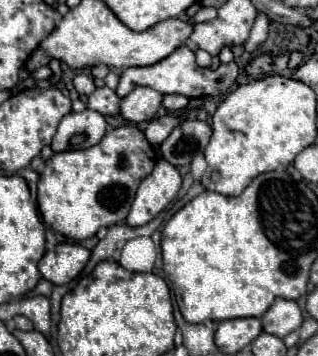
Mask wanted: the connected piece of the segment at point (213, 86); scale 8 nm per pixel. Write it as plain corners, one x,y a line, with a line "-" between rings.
183,45
179,47
175,53
171,53
169,57
165,57
163,61
155,63
155,65
149,65
149,67
127,67
121,77
119,77
119,85
117,85
117,95
119,97
125,97
129,95
135,87
143,85
143,87
151,87
163,95
169,95
169,93
177,93
177,95
185,95
185,97
215,97
215,95
221,95
225,93
237,79
237,65
235,63
229,63
229,65
219,65
217,71
211,71
211,69
203,69
195,63
195,53

